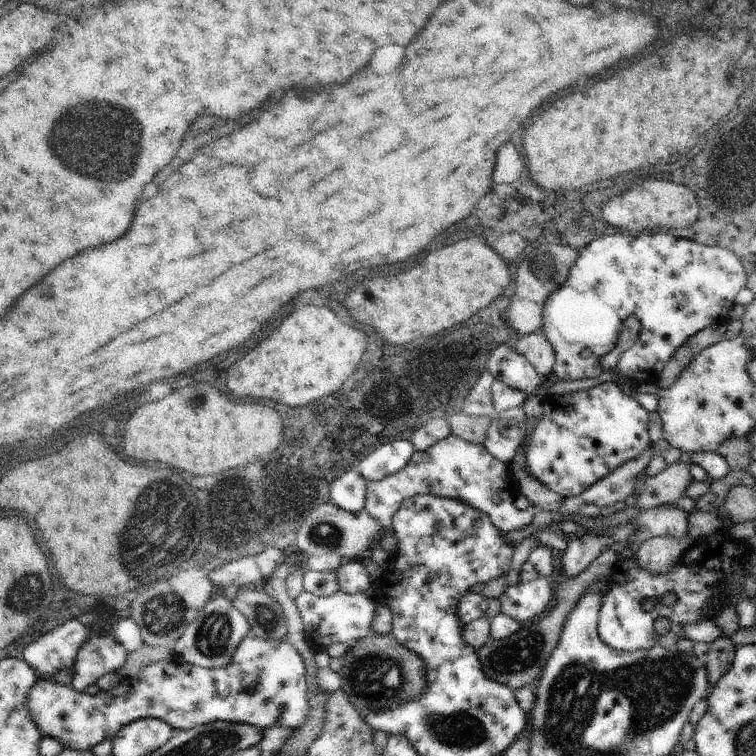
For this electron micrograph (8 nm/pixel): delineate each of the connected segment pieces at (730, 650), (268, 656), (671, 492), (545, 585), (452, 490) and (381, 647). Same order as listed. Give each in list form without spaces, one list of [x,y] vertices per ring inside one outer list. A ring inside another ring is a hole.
[[[717,638],[709,644],[709,650],[707,650],[707,656],[705,656],[705,668],[707,668],[707,682],[711,686],[717,684],[717,680],[727,674],[729,666],[733,664],[735,660],[735,644],[729,642],[727,638]]]
[[[257,636],[243,638],[237,646],[235,658],[223,668],[201,668],[181,660],[179,656],[171,656],[171,660],[149,664],[137,678],[125,678],[119,686],[109,692],[99,692],[95,696],[83,692],[79,694],[71,686],[59,686],[51,678],[39,678],[35,688],[31,690],[31,698],[27,698],[27,708],[31,710],[31,718],[39,728],[41,736],[59,738],[63,742],[63,750],[93,750],[101,740],[113,740],[123,726],[137,722],[141,718],[155,718],[165,722],[175,734],[185,732],[197,726],[213,724],[213,722],[233,722],[233,724],[251,724],[259,728],[289,728],[299,726],[307,714],[307,674],[305,662],[301,654],[287,640],[263,640]]]
[[[683,462],[669,464],[657,476],[645,480],[643,492],[637,496],[639,512],[677,504],[677,500],[683,496],[689,482],[691,482],[691,472],[687,464]]]
[[[537,578],[531,582],[519,582],[515,586],[507,586],[507,590],[497,598],[503,616],[515,620],[517,624],[529,622],[535,616],[543,614],[549,602],[555,598],[555,584],[549,578]]]
[[[453,434],[435,442],[425,452],[415,452],[403,470],[379,482],[367,484],[365,510],[369,512],[371,518],[375,518],[377,524],[381,524],[381,534],[369,546],[369,552],[373,548],[375,550],[381,548],[391,558],[399,552],[399,540],[395,538],[395,530],[393,530],[393,516],[399,510],[401,502],[415,496],[437,496],[437,498],[461,502],[463,506],[483,514],[489,520],[489,524],[503,536],[507,532],[527,528],[533,522],[535,512],[515,508],[515,500],[521,496],[521,492],[511,476],[509,466],[511,466],[509,462],[499,462],[491,454],[487,454],[483,444],[465,442]]]
[[[373,636],[371,640],[363,638],[353,644],[341,660],[341,690],[347,694],[349,704],[359,714],[369,712],[391,712],[407,702],[415,702],[421,698],[427,686],[427,670],[425,662],[419,654],[405,648],[397,642],[395,636]]]

